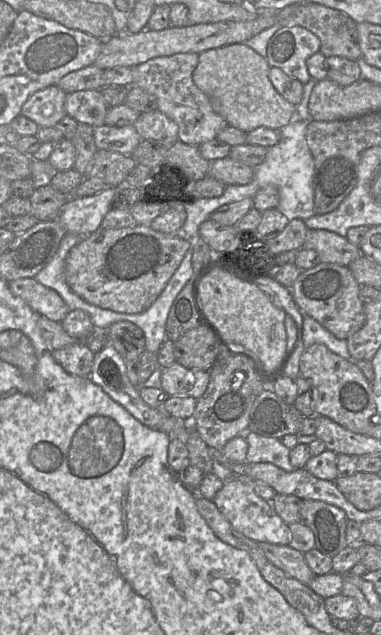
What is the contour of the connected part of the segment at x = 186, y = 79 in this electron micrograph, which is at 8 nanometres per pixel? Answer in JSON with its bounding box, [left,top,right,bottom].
[132,53,229,146]

